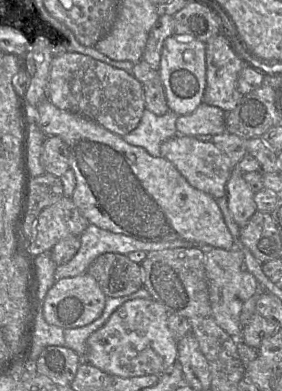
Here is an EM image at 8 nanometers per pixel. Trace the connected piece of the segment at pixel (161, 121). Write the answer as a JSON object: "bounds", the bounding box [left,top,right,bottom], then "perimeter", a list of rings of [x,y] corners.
{"bounds":[123,108,178,157],"perimeter":[[[146,108],[138,126],[124,135],[123,139],[131,145],[143,147],[153,157],[161,157],[161,143],[178,134],[177,118],[178,115],[171,110],[157,116]]]}

